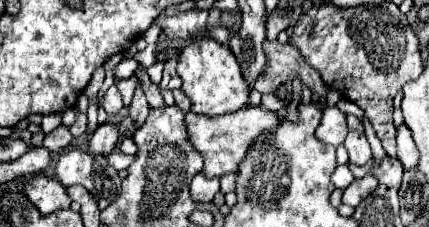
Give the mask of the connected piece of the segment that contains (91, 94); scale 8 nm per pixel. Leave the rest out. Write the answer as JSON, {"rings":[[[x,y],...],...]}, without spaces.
{"rings":[[[98,68],[98,70],[94,72],[88,88],[86,88],[86,96],[88,96],[88,98],[96,98],[98,92],[100,92],[100,88],[102,88],[102,82],[104,82],[104,68]]]}

